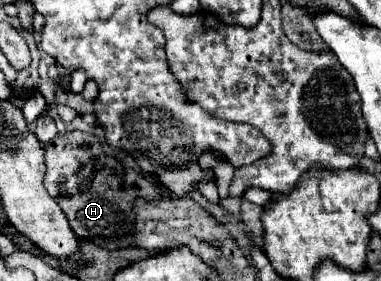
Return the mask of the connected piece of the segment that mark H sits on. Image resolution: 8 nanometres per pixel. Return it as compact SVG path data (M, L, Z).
M81 130L57 134L55 140L45 144L45 166L43 186L61 204L69 202L69 210L63 212L73 232L107 250L133 246L135 218L131 216L131 202L137 196L153 200L161 194L155 184L145 180L125 162L107 156L97 136Z

